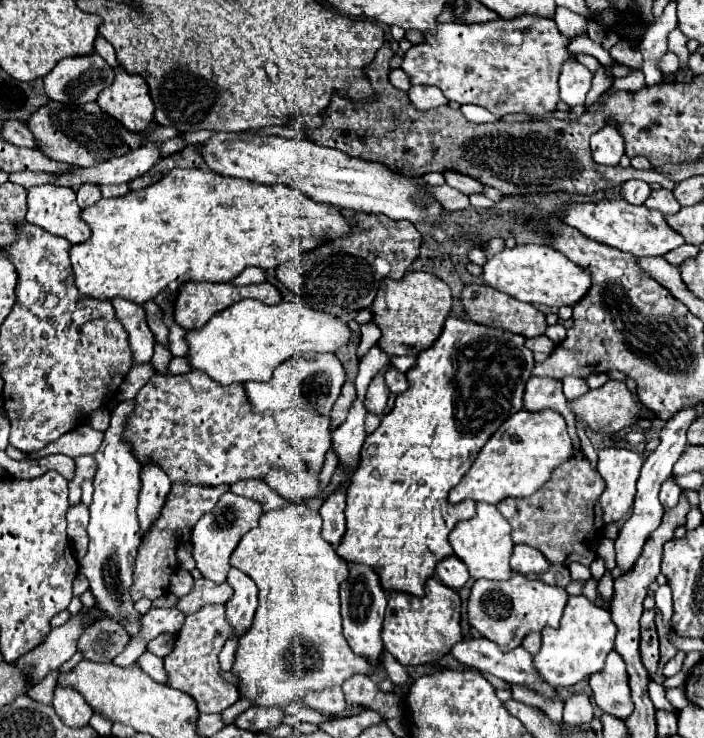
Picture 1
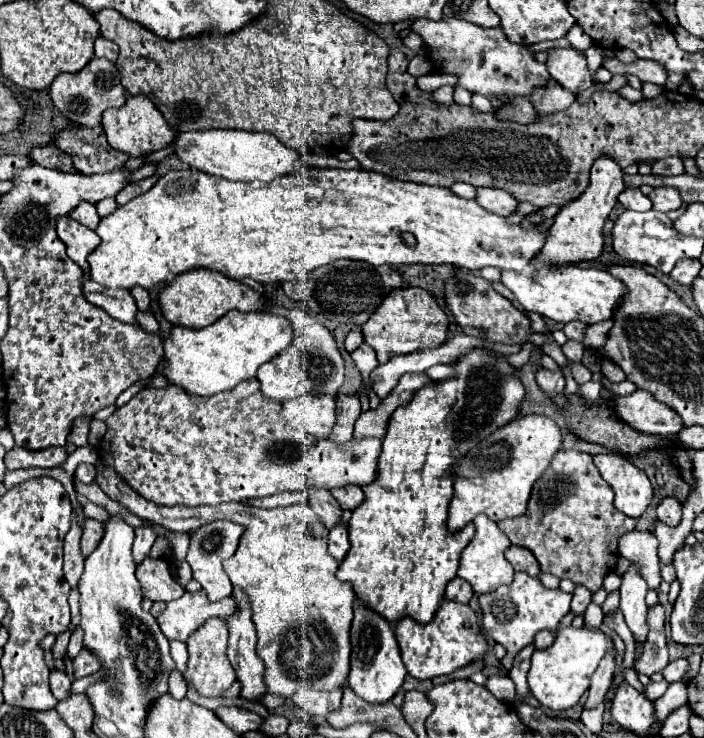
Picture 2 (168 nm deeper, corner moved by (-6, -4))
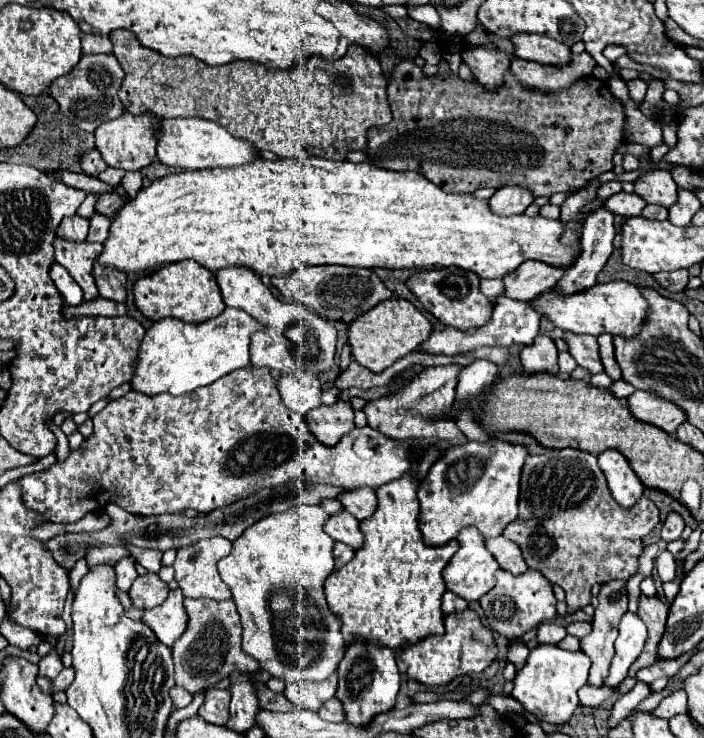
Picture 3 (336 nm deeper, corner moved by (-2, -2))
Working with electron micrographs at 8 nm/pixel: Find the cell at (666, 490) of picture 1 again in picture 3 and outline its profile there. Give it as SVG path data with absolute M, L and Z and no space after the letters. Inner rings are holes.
M668 512L666 520L662 522L662 540L664 540L664 542L678 540L680 534L682 534L682 530L684 530L684 526L686 526L686 524L684 524L684 520L682 520L680 514Z

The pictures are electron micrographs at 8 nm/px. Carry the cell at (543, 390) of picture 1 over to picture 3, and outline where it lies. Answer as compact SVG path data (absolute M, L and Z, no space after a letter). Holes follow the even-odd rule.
M538 334L536 342L532 346L526 346L520 352L520 362L526 370L526 374L558 374L558 362L556 362L558 350L552 342L552 338Z

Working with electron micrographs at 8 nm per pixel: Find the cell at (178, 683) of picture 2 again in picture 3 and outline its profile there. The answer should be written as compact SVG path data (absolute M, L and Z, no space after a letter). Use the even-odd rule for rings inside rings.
M174 686L174 690L170 692L170 698L172 698L172 702L174 702L176 708L184 708L184 706L188 706L192 702L192 694L188 694L180 686Z

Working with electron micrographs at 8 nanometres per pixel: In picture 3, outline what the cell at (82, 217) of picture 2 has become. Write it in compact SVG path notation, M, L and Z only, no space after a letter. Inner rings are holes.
M74 214L74 216L68 216L68 218L64 218L60 222L56 234L62 236L62 238L66 238L66 240L78 242L78 240L86 240L88 226L90 226L90 222L86 218L80 218L78 214Z

